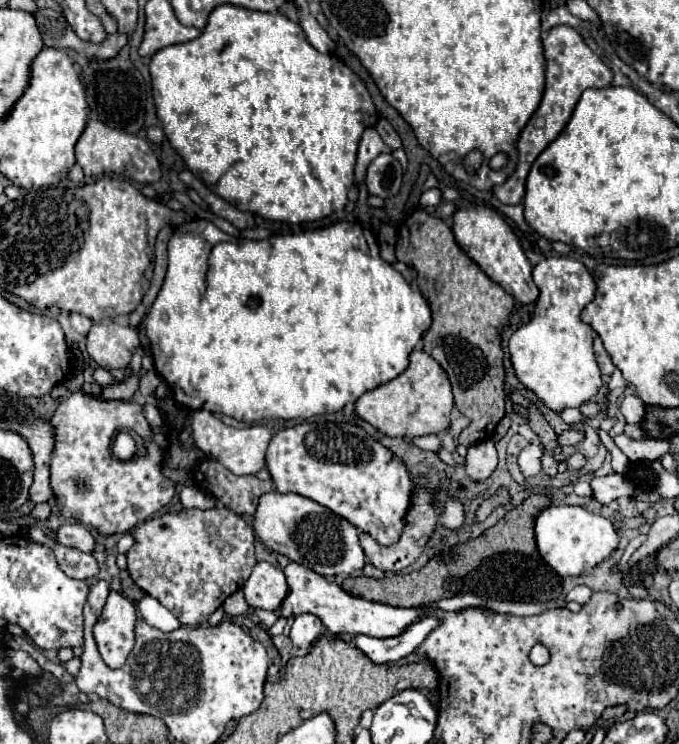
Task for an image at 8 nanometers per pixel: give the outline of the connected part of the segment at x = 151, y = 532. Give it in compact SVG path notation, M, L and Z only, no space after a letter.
M191 508L181 512L167 512L163 516L145 520L133 530L135 544L127 552L127 570L133 582L157 598L167 610L171 610L183 626L201 626L209 620L209 616L249 578L255 558L255 534L253 528L229 508Z

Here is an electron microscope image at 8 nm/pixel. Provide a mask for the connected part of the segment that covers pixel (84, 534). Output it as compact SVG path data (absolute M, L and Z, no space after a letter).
M65 524L57 532L57 542L65 546L73 546L81 552L93 552L95 550L95 536L81 524Z

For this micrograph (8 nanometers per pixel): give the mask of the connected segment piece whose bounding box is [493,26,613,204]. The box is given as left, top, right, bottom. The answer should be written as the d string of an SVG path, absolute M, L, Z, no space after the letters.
M553 26L549 30L547 38L543 40L543 56L545 56L545 92L543 92L543 100L541 100L539 108L529 118L525 128L519 132L517 168L503 184L493 186L493 194L503 204L521 202L521 198L525 194L525 178L529 174L531 164L545 150L545 146L549 146L559 136L559 132L565 128L583 90L603 88L603 86L609 86L613 80L613 72L601 62L601 58L597 54L591 52L591 48L583 42L583 38L571 26Z

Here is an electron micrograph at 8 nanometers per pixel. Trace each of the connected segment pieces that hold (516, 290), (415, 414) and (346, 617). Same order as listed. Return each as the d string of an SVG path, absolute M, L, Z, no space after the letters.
M473 204L467 208L457 208L453 212L453 236L459 244L459 248L469 254L471 260L479 264L479 268L497 282L505 292L509 292L519 304L535 302L539 296L537 286L531 278L531 262L527 260L518 237L511 226L503 220L498 212L483 204Z
M413 350L409 356L409 368L397 378L365 392L355 402L355 414L369 422L373 428L387 436L415 438L425 434L439 434L449 426L449 414L453 408L451 384L443 368L423 350Z
M291 562L283 572L287 576L289 592L287 592L285 600L281 602L277 616L291 618L293 614L299 616L299 614L309 612L309 614L319 616L331 634L367 634L367 636L375 636L375 638L391 638L395 634L401 634L405 630L405 626L419 620L421 612L425 612L421 608L395 608L395 606L369 602L365 598L351 596L341 586L327 582L317 572L303 568L301 564L295 564L295 562Z

